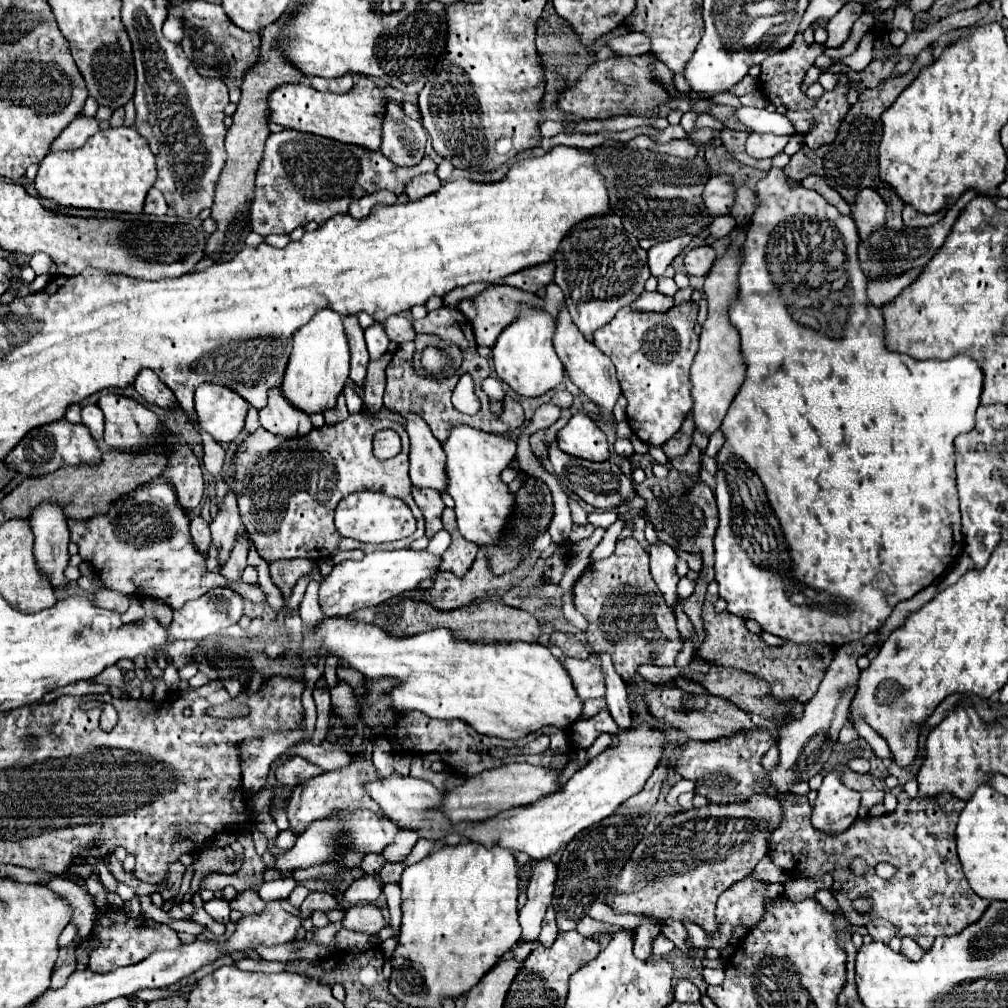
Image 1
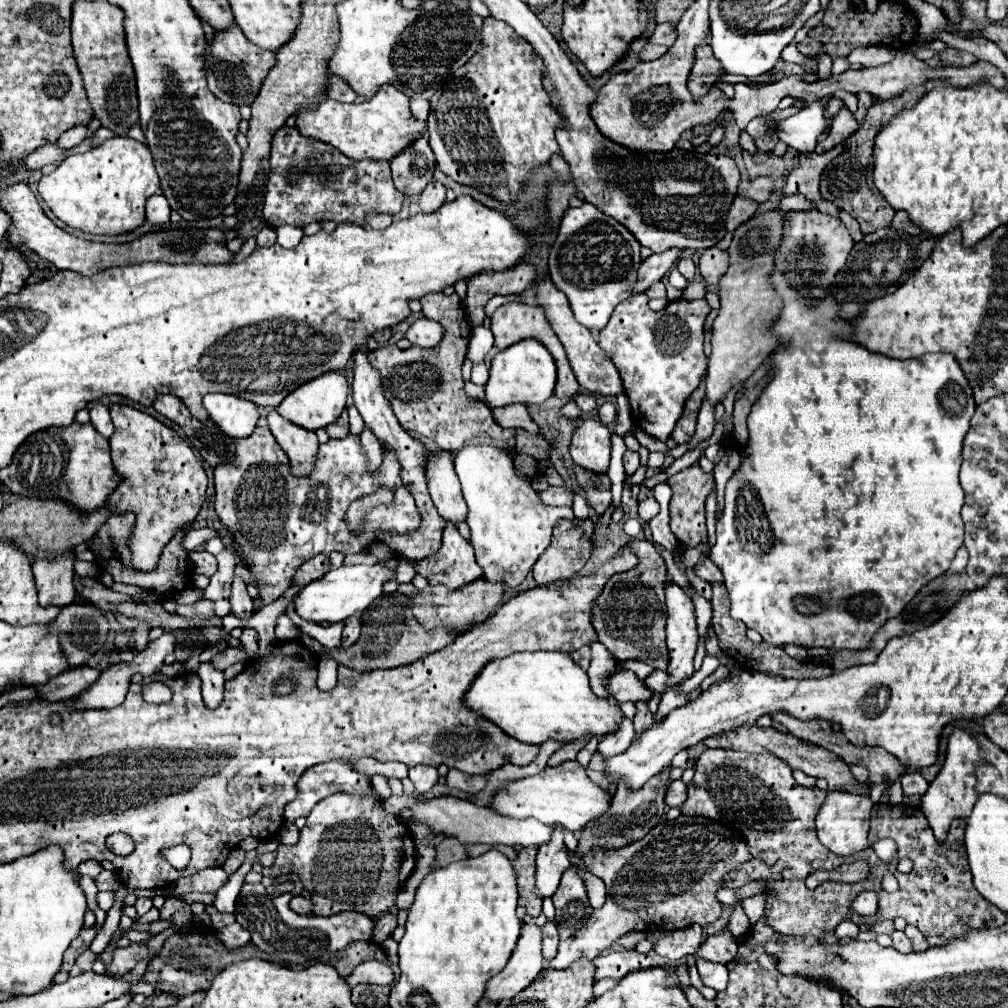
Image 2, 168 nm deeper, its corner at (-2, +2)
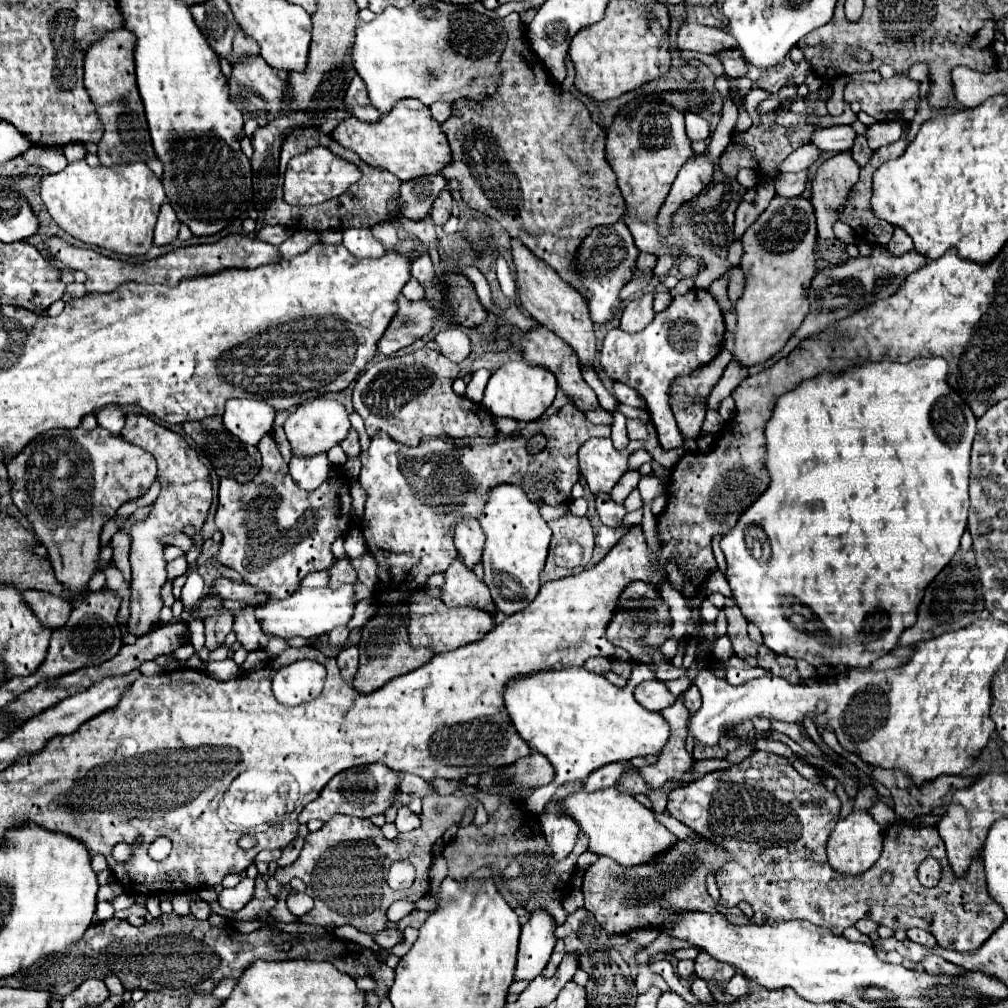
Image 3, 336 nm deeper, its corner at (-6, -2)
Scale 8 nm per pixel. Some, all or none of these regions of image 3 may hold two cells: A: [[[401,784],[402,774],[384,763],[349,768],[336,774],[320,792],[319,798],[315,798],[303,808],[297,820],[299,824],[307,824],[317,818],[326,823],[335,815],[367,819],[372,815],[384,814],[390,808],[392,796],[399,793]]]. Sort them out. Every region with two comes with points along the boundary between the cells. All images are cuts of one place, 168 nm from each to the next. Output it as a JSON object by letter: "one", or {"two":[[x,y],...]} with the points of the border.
{"A":"one"}

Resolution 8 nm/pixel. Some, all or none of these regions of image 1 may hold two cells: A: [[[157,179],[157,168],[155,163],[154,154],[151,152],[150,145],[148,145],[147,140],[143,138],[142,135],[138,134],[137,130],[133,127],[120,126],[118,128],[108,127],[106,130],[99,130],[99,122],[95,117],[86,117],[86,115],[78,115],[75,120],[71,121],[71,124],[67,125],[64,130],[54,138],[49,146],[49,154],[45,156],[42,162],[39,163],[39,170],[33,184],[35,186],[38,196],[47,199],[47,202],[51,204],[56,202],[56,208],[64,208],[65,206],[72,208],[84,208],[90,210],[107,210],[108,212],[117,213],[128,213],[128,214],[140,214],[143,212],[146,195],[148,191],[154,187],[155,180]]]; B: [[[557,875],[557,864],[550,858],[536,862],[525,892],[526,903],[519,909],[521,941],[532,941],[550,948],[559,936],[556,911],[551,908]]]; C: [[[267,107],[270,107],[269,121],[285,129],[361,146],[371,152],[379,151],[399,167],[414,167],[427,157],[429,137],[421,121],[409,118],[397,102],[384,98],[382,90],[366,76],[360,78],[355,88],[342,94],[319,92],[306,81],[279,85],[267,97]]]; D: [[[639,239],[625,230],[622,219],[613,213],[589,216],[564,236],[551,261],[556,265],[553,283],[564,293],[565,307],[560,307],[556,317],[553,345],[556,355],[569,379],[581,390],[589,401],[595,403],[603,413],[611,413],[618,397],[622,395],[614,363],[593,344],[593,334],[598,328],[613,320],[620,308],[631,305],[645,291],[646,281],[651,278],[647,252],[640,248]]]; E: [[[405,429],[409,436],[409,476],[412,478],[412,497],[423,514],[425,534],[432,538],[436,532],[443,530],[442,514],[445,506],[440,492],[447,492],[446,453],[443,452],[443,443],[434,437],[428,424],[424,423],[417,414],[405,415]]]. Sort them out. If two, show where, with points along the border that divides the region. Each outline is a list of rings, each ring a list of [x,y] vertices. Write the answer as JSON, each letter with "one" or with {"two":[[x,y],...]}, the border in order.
{"A":{"two":[[99,130],[75,149],[49,153]]},"B":{"two":[[550,907],[546,909],[541,919],[537,942]]},"C":{"two":[[387,99],[381,125],[379,150]]},"D":{"two":[[565,307],[577,329],[588,340],[592,341]]},"E":{"two":[[413,487],[431,488],[439,493]]}}

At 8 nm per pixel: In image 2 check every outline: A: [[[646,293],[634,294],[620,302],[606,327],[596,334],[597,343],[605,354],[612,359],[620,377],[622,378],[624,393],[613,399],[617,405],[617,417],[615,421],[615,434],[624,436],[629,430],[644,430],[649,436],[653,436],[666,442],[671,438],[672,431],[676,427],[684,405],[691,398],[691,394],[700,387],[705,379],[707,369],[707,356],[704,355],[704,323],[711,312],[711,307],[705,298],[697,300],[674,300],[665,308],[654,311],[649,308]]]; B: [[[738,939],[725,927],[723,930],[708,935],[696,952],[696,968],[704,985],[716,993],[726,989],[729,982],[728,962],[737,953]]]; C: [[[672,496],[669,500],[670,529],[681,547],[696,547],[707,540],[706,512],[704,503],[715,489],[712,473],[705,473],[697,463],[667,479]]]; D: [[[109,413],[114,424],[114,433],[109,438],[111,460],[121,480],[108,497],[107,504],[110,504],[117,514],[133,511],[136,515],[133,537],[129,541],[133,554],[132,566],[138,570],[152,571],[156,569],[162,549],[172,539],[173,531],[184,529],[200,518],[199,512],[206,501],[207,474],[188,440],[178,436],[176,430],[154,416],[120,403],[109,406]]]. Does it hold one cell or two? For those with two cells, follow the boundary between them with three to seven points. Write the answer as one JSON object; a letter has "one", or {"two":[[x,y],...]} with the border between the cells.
{"A":{"two":[[624,392],[631,409],[633,428]]},"B":{"two":[[696,957],[699,956],[726,965]]},"C":"one","D":"one"}

